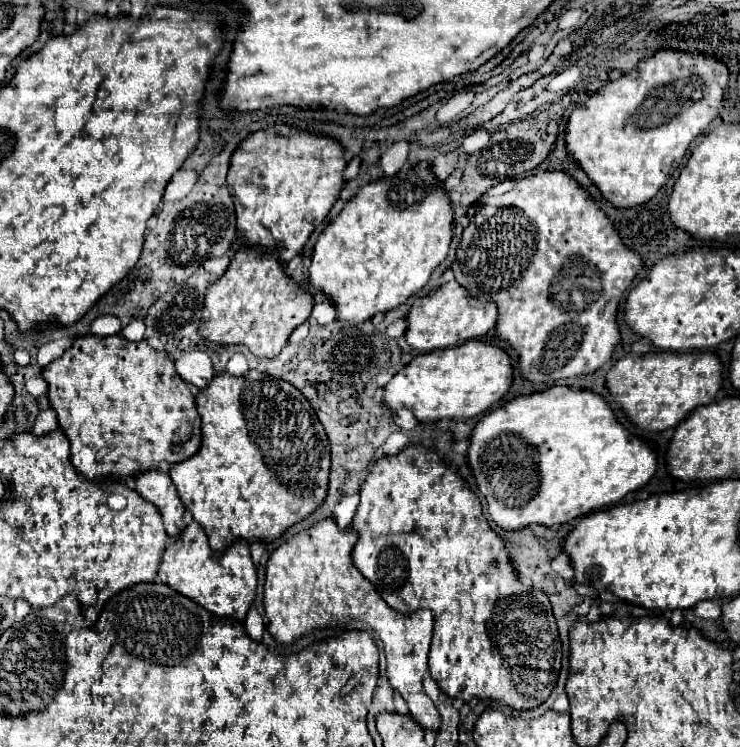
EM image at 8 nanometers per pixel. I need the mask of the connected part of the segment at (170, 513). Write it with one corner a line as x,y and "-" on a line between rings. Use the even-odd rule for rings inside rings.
147,469
145,473
137,473
133,481
135,491
161,511
167,535
175,539
185,527
183,523
185,507
179,499
179,493
175,491
171,477
161,469

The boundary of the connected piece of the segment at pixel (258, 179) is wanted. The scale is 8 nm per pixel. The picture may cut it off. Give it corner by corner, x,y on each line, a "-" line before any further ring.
275,123
267,129
259,129
243,139
233,157
231,169
227,175
229,191
233,195
235,213
237,213
237,229
245,233
247,245
265,245
277,247
279,259
289,263
307,243
313,229
327,217
331,207
335,205
341,189
343,189
343,171
347,167
343,145
327,135
317,135
311,131
301,131
293,125

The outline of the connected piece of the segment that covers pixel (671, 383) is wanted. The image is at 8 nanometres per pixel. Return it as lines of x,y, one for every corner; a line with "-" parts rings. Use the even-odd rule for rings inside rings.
659,351
625,355
607,373
607,387
625,415
641,429
665,431
683,421
695,407
709,405
723,385
723,363
711,351

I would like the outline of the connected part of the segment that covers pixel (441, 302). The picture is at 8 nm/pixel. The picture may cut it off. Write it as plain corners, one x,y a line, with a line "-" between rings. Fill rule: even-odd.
449,281
443,287
439,287
435,293
429,293
421,299
413,301
413,307
407,315
409,327
405,331
405,339
411,347
417,351
435,351
435,349
445,349
453,345
461,345
467,339
477,339
483,337
487,331
491,331
497,325
497,305
491,301
477,301
477,297
469,297
457,281

